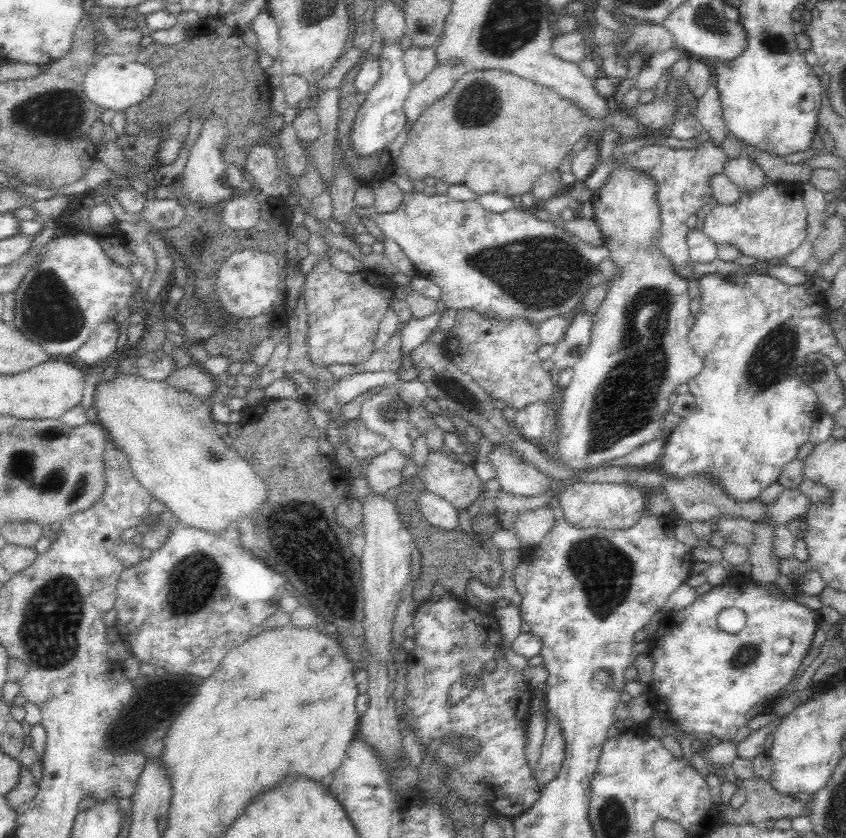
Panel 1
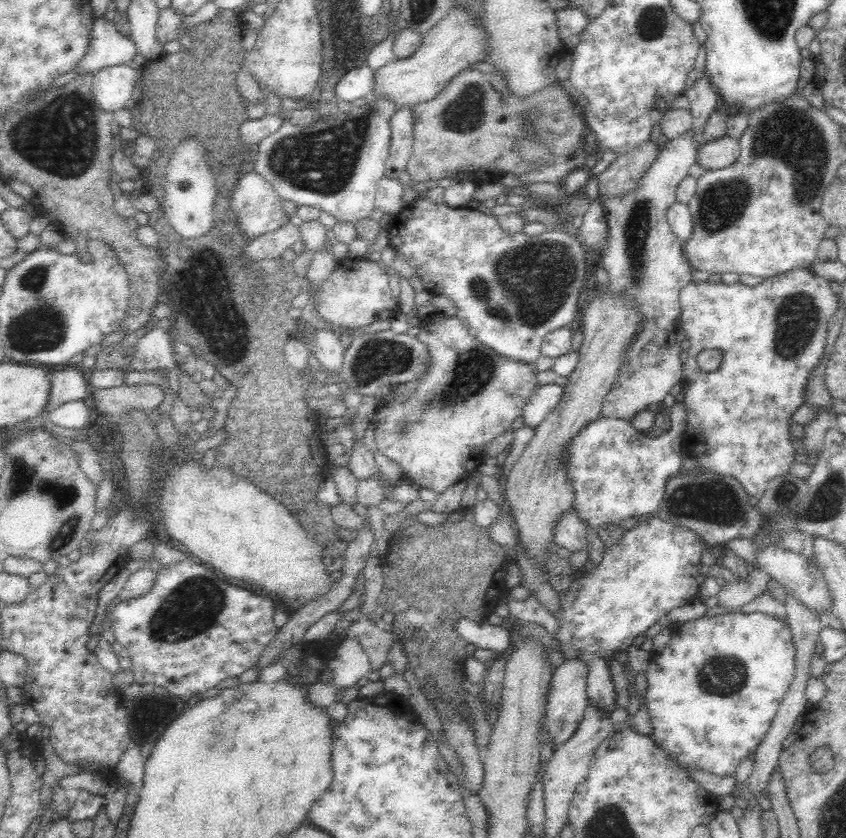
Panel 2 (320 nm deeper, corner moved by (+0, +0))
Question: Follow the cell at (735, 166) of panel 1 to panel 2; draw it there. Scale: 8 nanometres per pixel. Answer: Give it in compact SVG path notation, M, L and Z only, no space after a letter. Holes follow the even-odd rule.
M727 134L716 138L716 140L704 141L697 146L696 164L700 165L706 171L713 171L719 168L726 168L733 164L740 157L739 139L730 138Z

